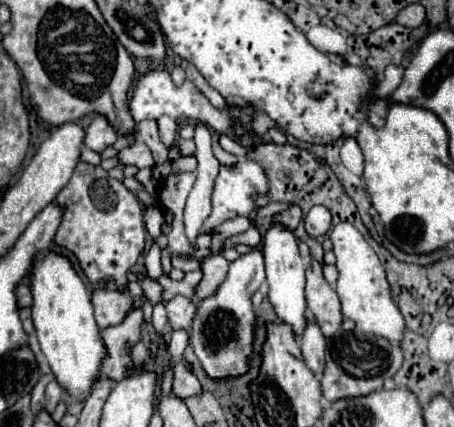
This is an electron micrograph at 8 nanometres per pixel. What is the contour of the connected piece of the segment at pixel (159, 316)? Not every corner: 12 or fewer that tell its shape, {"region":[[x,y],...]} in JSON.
{"region":[[162,303],[154,307],[152,325],[160,335],[168,323],[166,309]]}

